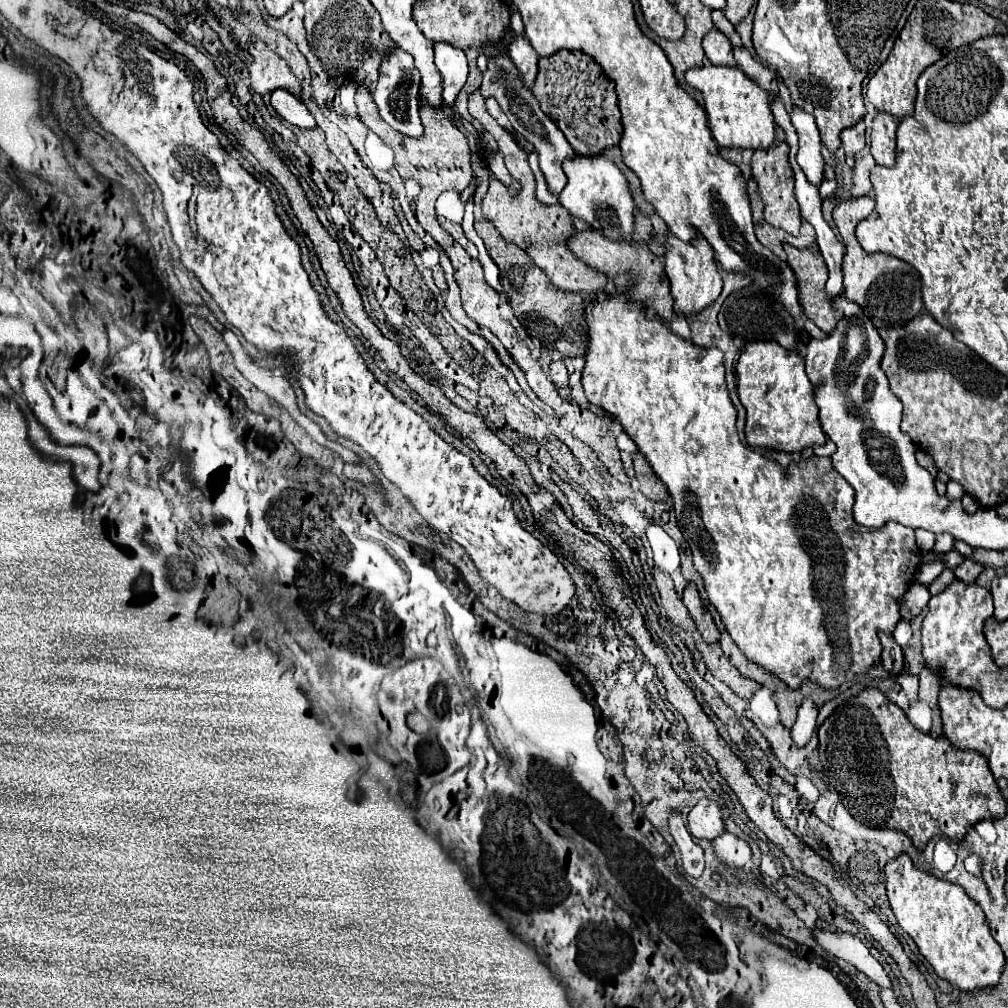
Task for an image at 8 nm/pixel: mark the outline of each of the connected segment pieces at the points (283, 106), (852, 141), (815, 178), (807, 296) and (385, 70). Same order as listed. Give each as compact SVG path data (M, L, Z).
M277 89L271 93L271 105L277 111L279 117L283 117L287 123L299 127L299 129L313 129L315 119L307 111L307 107L299 101L299 97L293 97L287 89Z
M859 121L853 127L841 131L841 143L845 155L859 155L865 149L865 123Z
M793 109L791 123L799 133L799 153L797 153L797 163L803 169L807 181L815 187L821 187L825 181L823 169L825 161L821 155L821 139L819 139L819 129L815 125L815 119L805 113L803 109Z
M789 243L783 245L787 253L787 263L795 271L801 305L805 315L825 333L833 333L837 321L841 321L841 313L831 309L831 301L825 293L827 281L827 265L817 251L817 247L795 249Z
M395 49L395 53L387 55L381 63L381 75L379 75L379 83L377 89L373 93L373 99L379 107L381 117L399 133L407 135L407 137L421 137L423 133L423 123L419 117L419 71L413 65L413 57L401 49Z

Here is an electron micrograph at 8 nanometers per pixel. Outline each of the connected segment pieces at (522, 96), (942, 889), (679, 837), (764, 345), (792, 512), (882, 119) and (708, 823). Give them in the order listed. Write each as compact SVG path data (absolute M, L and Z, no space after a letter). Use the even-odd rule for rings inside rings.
M499 53L497 57L489 59L489 65L487 65L487 71L483 73L483 83L481 83L481 89L479 91L481 91L483 97L495 97L499 101L503 113L509 117L513 129L519 135L523 135L535 147L535 151L539 155L539 169L545 175L545 181L547 181L549 191L557 197L557 193L561 193L561 189L565 185L565 171L561 169L561 163L565 159L569 159L569 157L577 157L577 153L567 143L567 139L559 131L559 127L539 109L539 103L533 97L531 89L525 89L521 85L519 71L515 69L515 65L511 63L511 59L509 59L507 53Z
M899 855L885 865L885 887L897 923L911 935L923 957L941 979L953 983L965 993L999 983L1005 967L1001 947L991 937L981 907L971 901L959 885L941 881L913 867L907 855Z
M669 809L669 833L673 835L673 839L681 851L681 859L683 859L683 867L685 867L687 875L701 877L703 849L695 843L695 837L687 831L687 827L681 819L681 811L677 811L677 809Z
M775 341L747 343L739 355L737 367L739 399L747 409L745 439L753 447L769 447L785 453L823 445L825 433L819 425L813 385L805 373L803 357L797 351L783 349Z
M609 291L607 297L593 303L591 311L593 319L589 321L591 329L591 341L589 341L589 353L587 353L587 365L583 369L583 387L591 403L603 407L615 419L623 425L625 433L633 439L639 453L647 459L653 473L667 485L667 491L673 499L673 509L677 515L677 525L685 537L685 543L689 545L695 561L695 569L703 577L705 591L709 597L709 603L719 611L727 633L735 641L735 645L743 651L743 655L761 665L767 673L773 673L777 679L787 683L791 689L799 689L805 679L817 683L823 689L839 689L841 683L853 681L857 675L867 673L871 667L881 663L881 643L877 633L893 633L897 623L901 621L901 601L907 593L909 585L915 581L917 569L923 561L923 551L915 543L913 529L887 521L881 529L867 529L853 521L853 487L845 483L845 479L833 469L829 457L811 455L805 461L791 463L787 469L777 465L775 461L769 461L761 457L759 453L753 453L747 449L737 435L737 409L729 399L729 391L725 385L725 367L723 367L723 353L719 349L701 349L691 341L681 339L675 335L659 317L649 317L645 313L645 307L627 299L623 293ZM695 509L699 513L699 519L705 529L695 529Z
M877 113L871 127L871 155L883 167L895 165L897 121L887 113Z
M701 799L689 813L689 831L699 839L715 839L723 831L719 807L711 799Z

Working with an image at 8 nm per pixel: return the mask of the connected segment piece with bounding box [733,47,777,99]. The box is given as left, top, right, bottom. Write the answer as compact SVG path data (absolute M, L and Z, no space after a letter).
M733 47L733 55L735 55L735 61L737 61L739 69L749 79L757 81L757 85L761 85L765 91L769 91L769 99L771 99L773 93L777 93L777 83L771 83L771 79L773 79L775 73L771 73L769 67L761 65L759 61L755 61L745 47Z

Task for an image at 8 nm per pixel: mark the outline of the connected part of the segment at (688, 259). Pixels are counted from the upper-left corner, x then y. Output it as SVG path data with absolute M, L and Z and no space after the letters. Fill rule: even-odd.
M669 237L667 239L667 255L665 255L665 275L671 283L675 315L681 315L681 317L701 313L705 307L715 303L715 299L719 297L721 287L723 287L719 267L713 259L713 249L703 237L697 237L697 241L691 241L691 243L683 243L675 237Z

